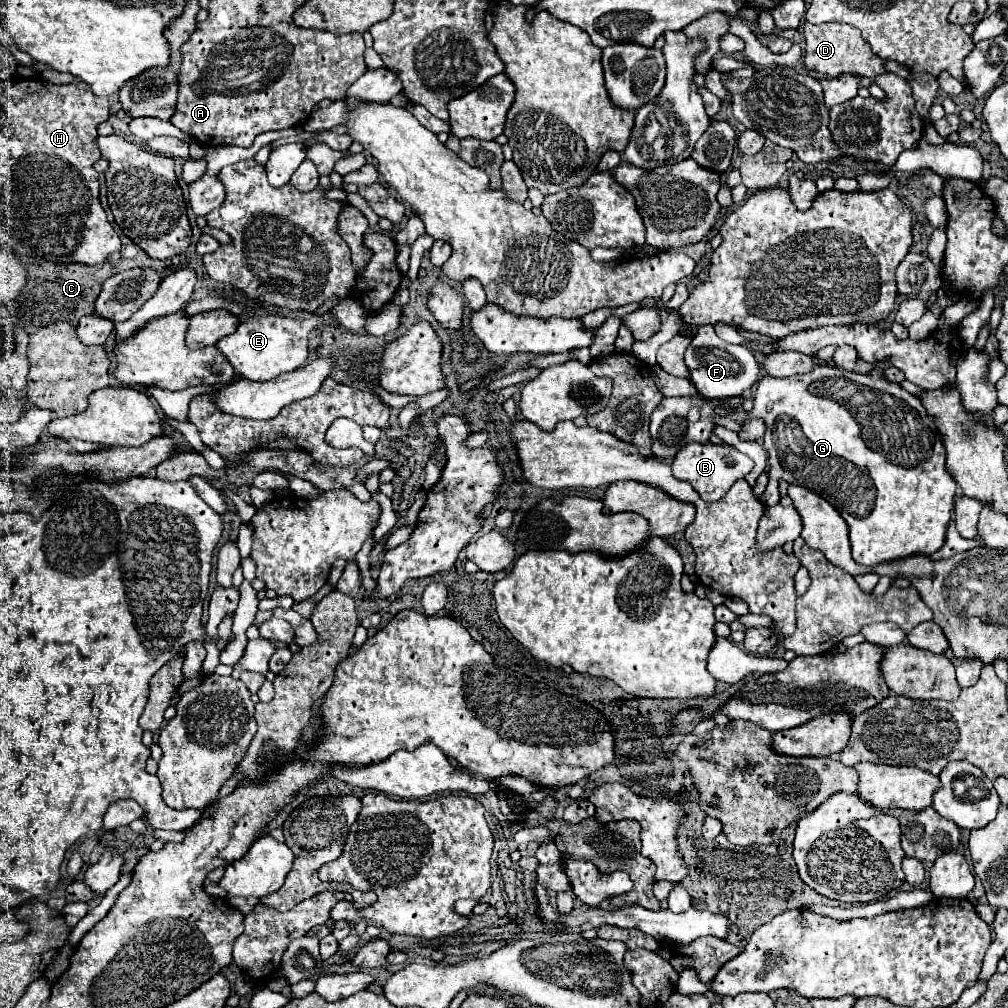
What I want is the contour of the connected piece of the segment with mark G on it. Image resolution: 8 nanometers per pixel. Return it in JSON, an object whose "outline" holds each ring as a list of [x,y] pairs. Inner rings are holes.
{"outline":[[[887,364],[875,368],[871,374],[855,374],[841,368],[815,366],[803,376],[765,376],[757,384],[753,412],[747,414],[742,408],[736,408],[726,415],[739,422],[759,416],[767,424],[765,450],[769,454],[769,484],[761,502],[765,506],[779,504],[779,480],[805,486],[823,496],[841,512],[849,526],[853,560],[867,568],[915,554],[929,556],[941,550],[957,492],[957,484],[945,468],[945,446],[933,418],[921,400],[883,378],[885,368]],[[817,382],[821,382],[821,396],[811,392],[811,384]]]}

